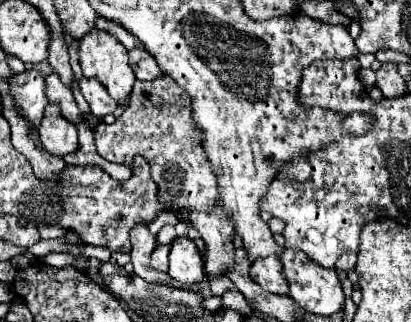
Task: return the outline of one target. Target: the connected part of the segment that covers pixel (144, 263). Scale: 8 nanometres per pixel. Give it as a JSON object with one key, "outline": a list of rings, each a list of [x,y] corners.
{"outline":[[[142,222],[130,230],[130,242],[132,242],[132,264],[134,274],[144,278],[146,282],[154,284],[172,284],[172,278],[168,274],[162,274],[150,266],[150,254],[156,248],[156,238],[150,234],[148,226]]]}

